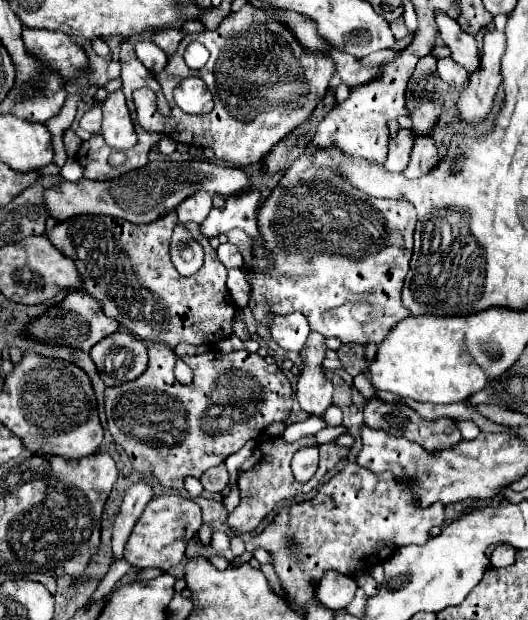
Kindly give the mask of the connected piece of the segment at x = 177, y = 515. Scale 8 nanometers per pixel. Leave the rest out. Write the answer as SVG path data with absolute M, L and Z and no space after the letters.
M162 495L152 499L142 517L138 519L126 549L124 549L124 559L138 569L148 569L148 567L158 567L168 571L170 567L178 565L184 559L184 551L188 541L198 533L202 525L202 513L200 507L186 497L180 495Z

